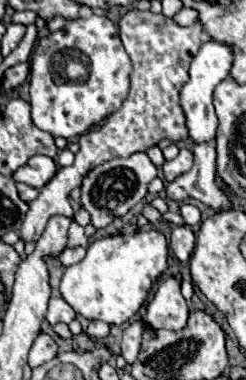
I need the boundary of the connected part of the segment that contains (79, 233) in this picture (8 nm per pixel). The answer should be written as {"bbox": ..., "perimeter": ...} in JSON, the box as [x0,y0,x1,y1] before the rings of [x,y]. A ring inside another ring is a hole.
{"bbox":[68,222,90,248],"perimeter":[[[72,222],[70,232],[68,232],[68,246],[84,246],[86,248],[88,244],[90,244],[90,238],[86,236],[84,228],[80,224]]]}

